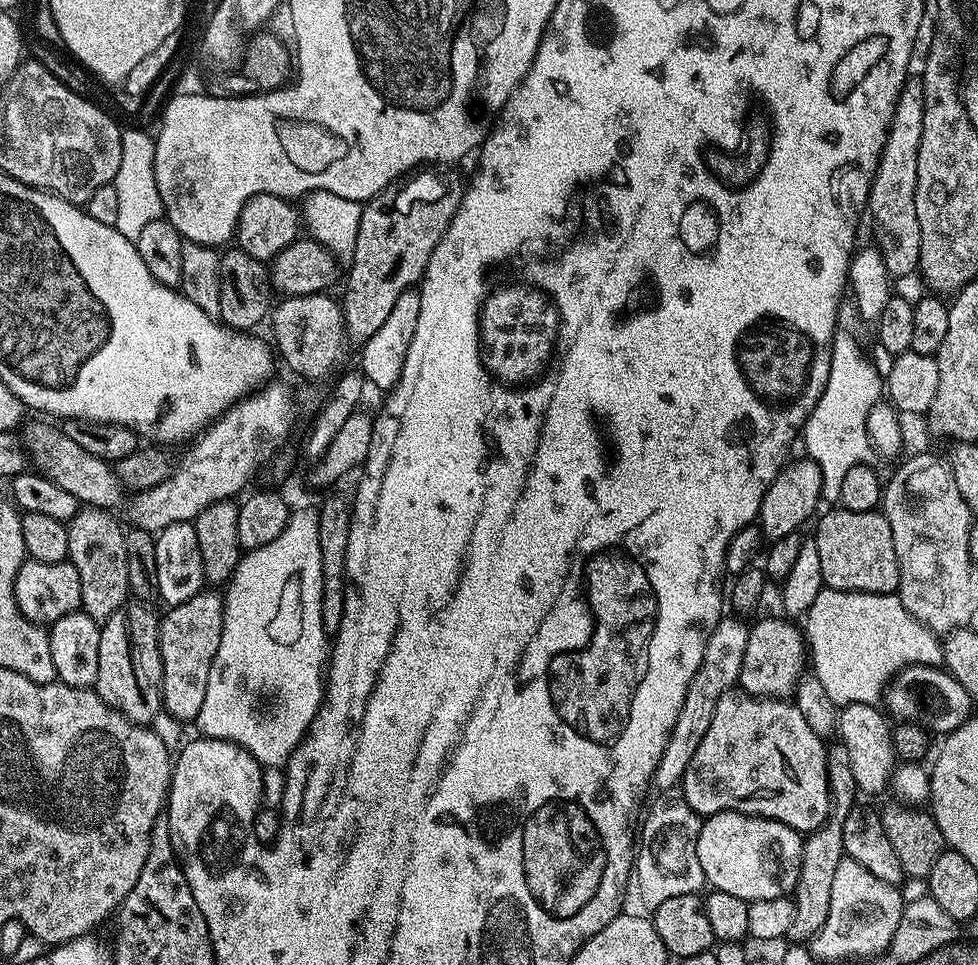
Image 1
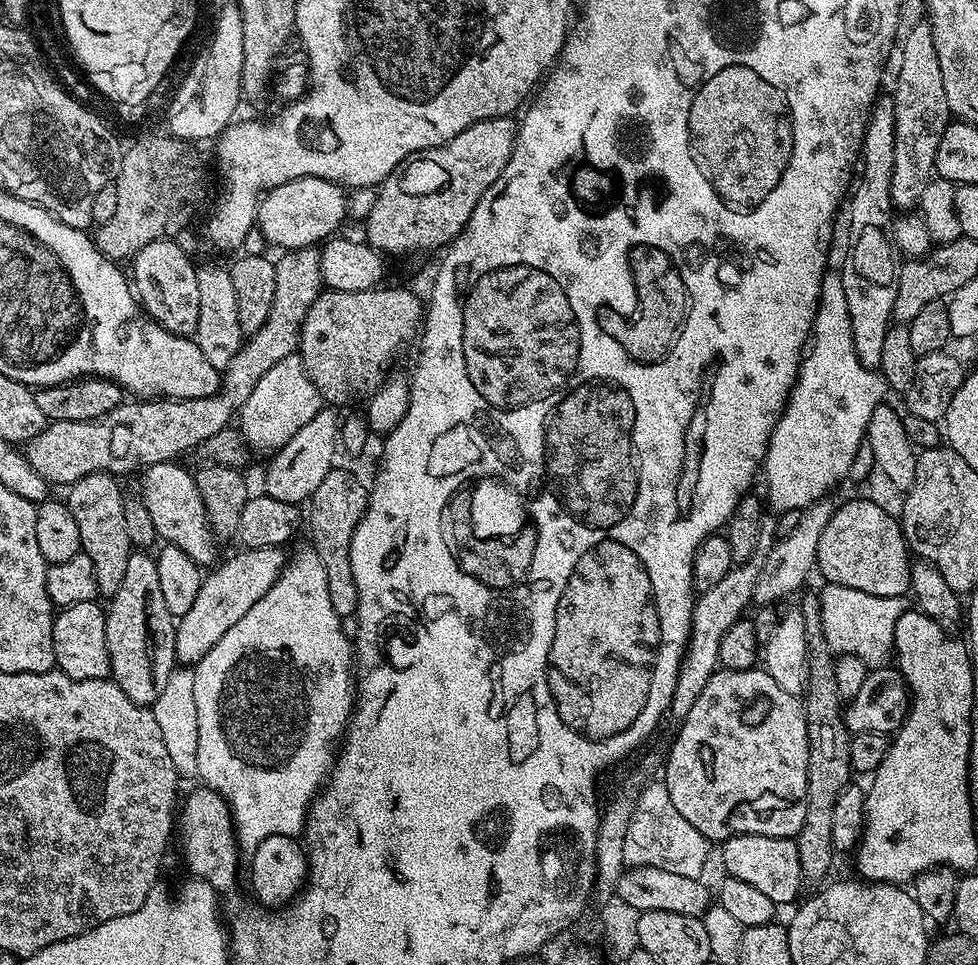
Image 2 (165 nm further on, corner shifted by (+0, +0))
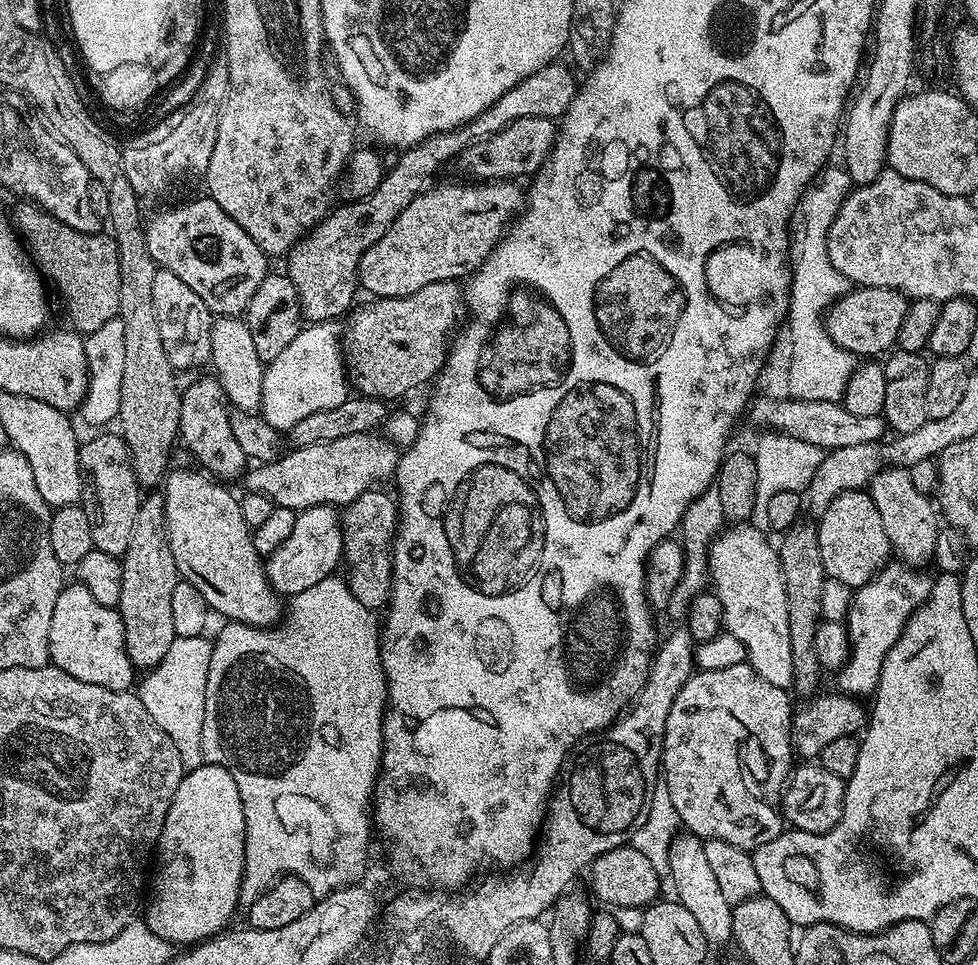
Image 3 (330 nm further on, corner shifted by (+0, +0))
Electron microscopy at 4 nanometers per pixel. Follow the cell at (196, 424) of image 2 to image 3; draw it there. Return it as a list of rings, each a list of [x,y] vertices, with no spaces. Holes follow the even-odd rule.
[[[547,64],[542,70],[530,74],[530,78],[522,78],[518,86],[506,90],[506,94],[502,94],[494,106],[482,110],[482,114],[478,114],[478,118],[469,124],[449,132],[439,132],[418,142],[413,148],[403,149],[397,155],[400,157],[396,165],[393,168],[391,165],[385,171],[382,182],[378,182],[373,192],[353,199],[348,202],[352,204],[342,208],[335,207],[320,223],[315,224],[311,232],[288,251],[286,257],[286,275],[290,282],[294,282],[294,290],[298,290],[301,317],[313,324],[321,324],[323,320],[336,322],[341,319],[340,315],[343,317],[353,307],[352,299],[358,293],[356,271],[362,254],[366,254],[366,250],[370,250],[370,246],[374,246],[374,242],[378,242],[378,238],[382,238],[382,234],[394,226],[398,214],[402,214],[402,210],[406,210],[406,206],[410,206],[410,202],[414,202],[414,198],[425,191],[429,183],[428,176],[434,175],[447,160],[448,163],[455,161],[460,152],[466,150],[466,146],[490,134],[498,134],[498,130],[506,130],[506,126],[510,126],[510,122],[518,122],[518,118],[556,120],[563,117],[578,91],[577,73],[565,64]]]

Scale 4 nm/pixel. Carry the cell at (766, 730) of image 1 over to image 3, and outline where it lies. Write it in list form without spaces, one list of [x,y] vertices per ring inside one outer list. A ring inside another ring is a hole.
[[[745,662],[740,665],[729,666],[720,670],[697,670],[678,690],[678,698],[674,698],[674,706],[670,706],[670,718],[666,718],[666,734],[664,735],[664,755],[662,757],[662,778],[670,790],[670,802],[674,802],[674,810],[678,810],[678,818],[681,825],[691,835],[699,836],[701,840],[721,840],[730,842],[730,846],[738,846],[755,850],[762,847],[766,842],[778,838],[785,831],[786,821],[781,809],[777,807],[781,803],[782,793],[787,785],[788,777],[794,771],[794,745],[792,742],[792,717],[794,715],[793,697],[789,689],[779,688],[766,682],[762,674],[753,670],[752,665]]]

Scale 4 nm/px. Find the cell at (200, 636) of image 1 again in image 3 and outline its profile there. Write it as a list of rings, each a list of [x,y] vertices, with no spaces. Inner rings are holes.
[[[330,504],[305,508],[297,515],[290,538],[286,538],[286,542],[263,561],[268,581],[281,597],[302,594],[302,590],[310,590],[310,586],[322,582],[322,578],[333,575],[341,567],[344,535],[340,529],[340,517],[341,513]]]

